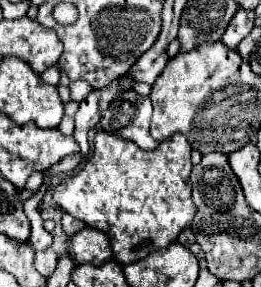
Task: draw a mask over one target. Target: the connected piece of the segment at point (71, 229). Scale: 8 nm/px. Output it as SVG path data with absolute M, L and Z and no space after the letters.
M63 213L63 219L61 219L61 225L63 225L63 231L71 237L71 235L75 235L77 231L81 231L83 227L85 227L85 223L83 221L79 221L79 219L75 219L75 217L71 217L69 213Z

